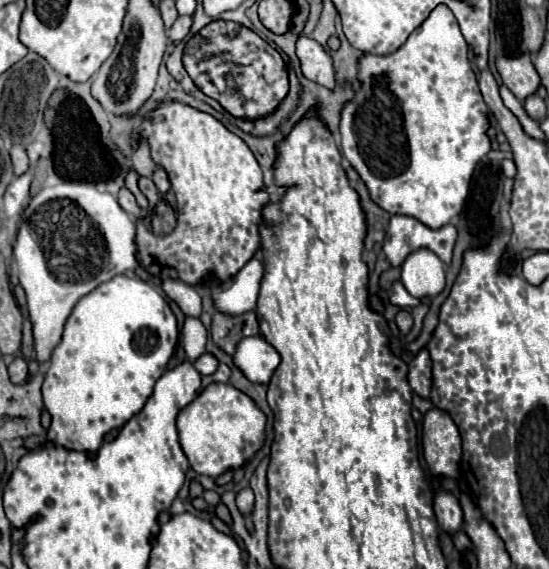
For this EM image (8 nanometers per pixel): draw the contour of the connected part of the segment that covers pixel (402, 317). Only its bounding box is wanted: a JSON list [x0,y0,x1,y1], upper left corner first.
[395,309,413,335]

